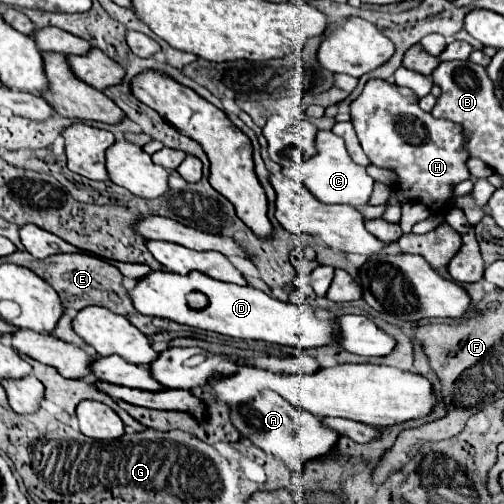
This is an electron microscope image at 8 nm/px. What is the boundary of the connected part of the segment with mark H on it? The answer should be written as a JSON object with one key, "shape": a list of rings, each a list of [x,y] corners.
{"shape":[[[370,79],[362,93],[350,103],[350,117],[354,123],[354,129],[358,133],[360,145],[368,159],[384,169],[392,169],[398,175],[398,187],[408,195],[410,201],[424,203],[426,207],[434,211],[448,209],[448,199],[452,195],[452,185],[460,183],[470,177],[466,169],[466,149],[464,149],[464,137],[462,127],[456,123],[450,123],[446,119],[436,119],[430,113],[422,111],[418,107],[418,95],[412,89],[392,85],[384,79]]]}

